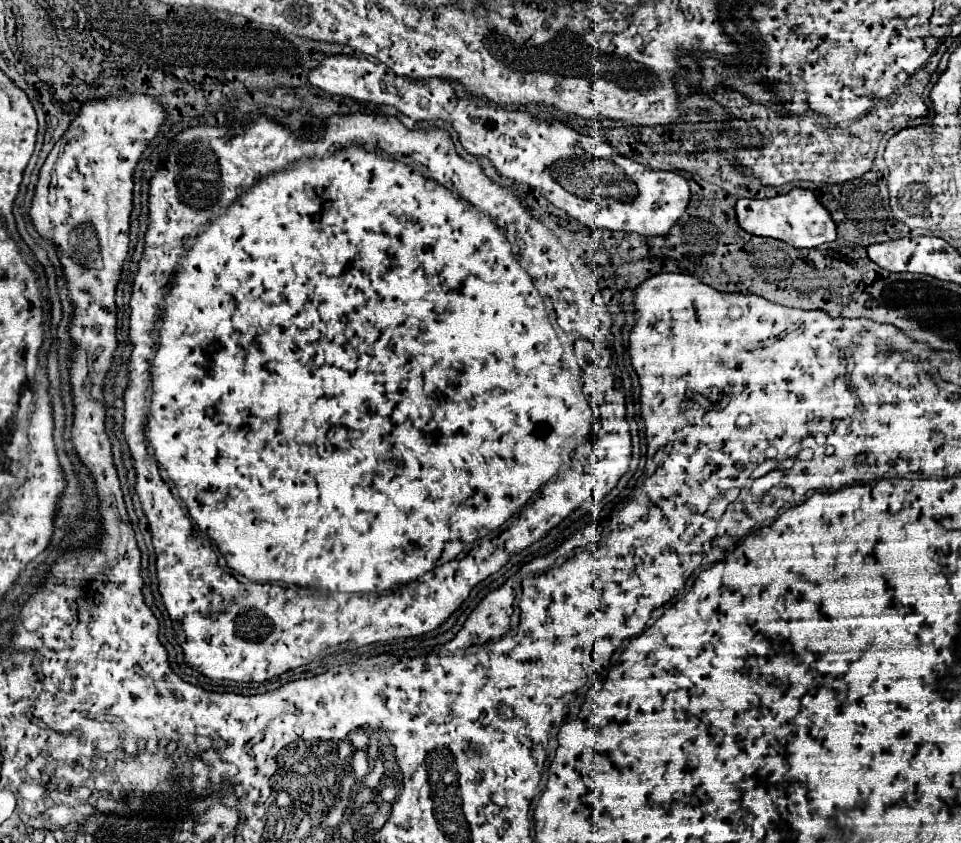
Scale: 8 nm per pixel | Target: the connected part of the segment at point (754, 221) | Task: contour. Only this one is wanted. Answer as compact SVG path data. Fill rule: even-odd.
M794 188L784 196L768 198L768 200L754 200L754 198L742 198L736 204L736 218L738 224L756 236L770 236L778 238L794 248L816 248L826 242L834 242L836 222L832 220L832 214L818 202L818 198L804 188Z

